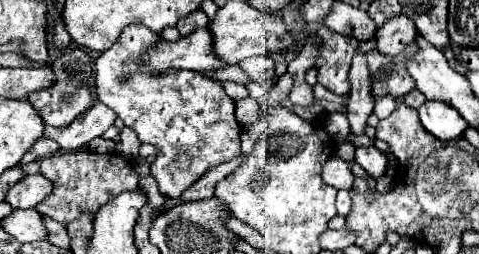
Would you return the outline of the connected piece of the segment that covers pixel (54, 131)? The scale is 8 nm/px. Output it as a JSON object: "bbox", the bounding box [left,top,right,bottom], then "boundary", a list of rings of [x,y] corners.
{"bbox":[45,103,117,149],"boundary":[[[95,103],[91,109],[87,109],[83,115],[79,115],[69,127],[57,129],[57,127],[45,127],[45,135],[49,139],[55,139],[65,149],[77,149],[91,139],[103,135],[117,115],[103,103]]]}

